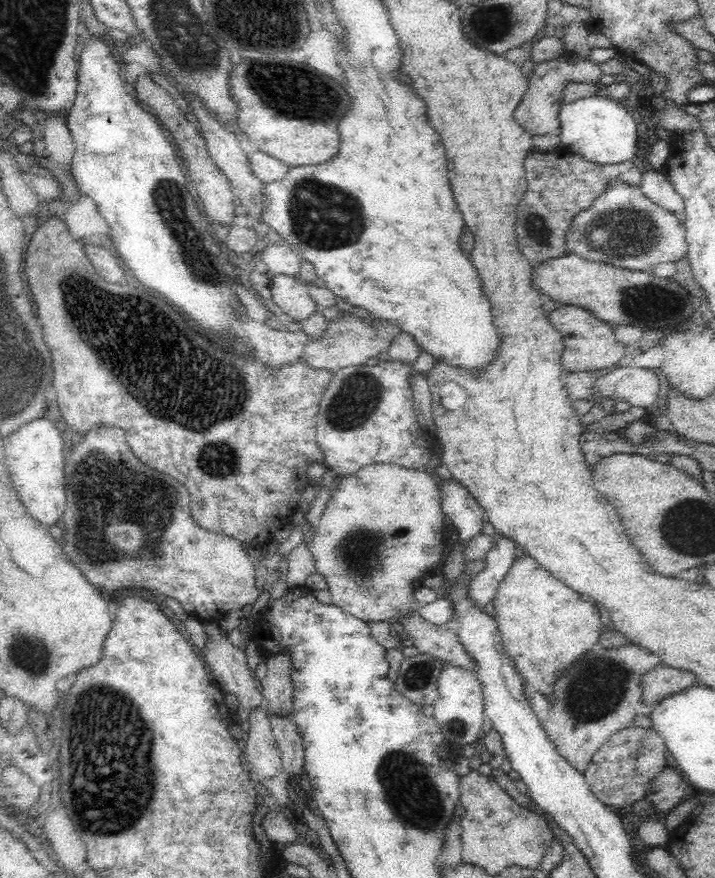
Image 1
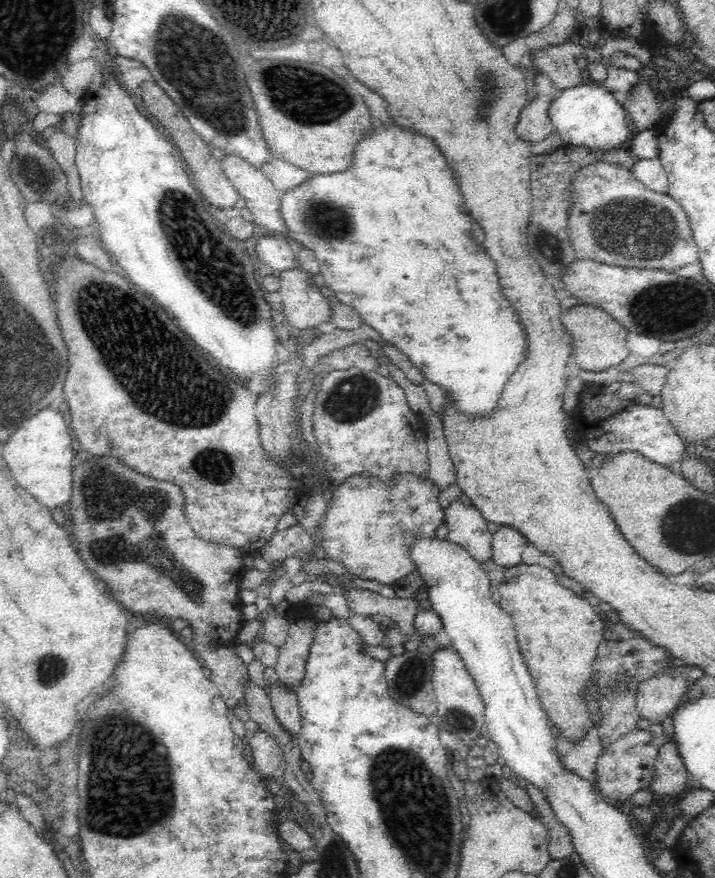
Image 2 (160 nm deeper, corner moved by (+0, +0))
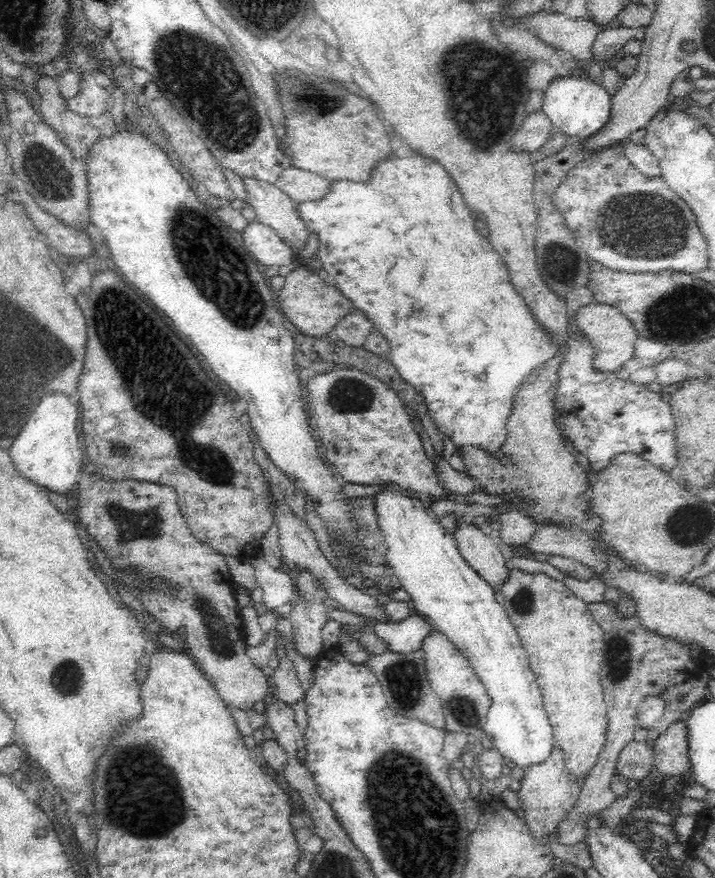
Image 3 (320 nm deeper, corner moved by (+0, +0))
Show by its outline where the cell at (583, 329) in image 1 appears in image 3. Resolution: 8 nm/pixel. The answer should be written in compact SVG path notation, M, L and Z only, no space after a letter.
M591 302L575 312L575 320L582 334L594 345L593 361L597 370L615 373L634 356L634 343L638 338L637 330L631 320L613 305Z

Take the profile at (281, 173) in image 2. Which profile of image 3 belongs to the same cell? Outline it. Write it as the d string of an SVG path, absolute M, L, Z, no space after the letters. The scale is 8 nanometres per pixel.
M291 166L282 172L275 185L297 205L324 198L332 183L316 173Z

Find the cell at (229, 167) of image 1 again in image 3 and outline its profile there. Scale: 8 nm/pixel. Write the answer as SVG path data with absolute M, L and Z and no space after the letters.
M245 178L255 220L273 228L292 249L301 251L309 242L309 230L300 218L295 202L274 183Z

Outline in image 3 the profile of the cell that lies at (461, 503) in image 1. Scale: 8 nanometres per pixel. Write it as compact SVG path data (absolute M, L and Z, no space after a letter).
M462 523L453 538L460 555L478 577L486 581L490 588L500 590L509 579L511 570L498 549L496 540L489 539L488 531Z

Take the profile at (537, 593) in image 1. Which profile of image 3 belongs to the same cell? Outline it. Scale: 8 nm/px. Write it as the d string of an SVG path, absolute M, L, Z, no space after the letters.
M512 569L500 591L542 695L552 727L552 749L562 751L566 773L584 782L605 748L609 727L601 685L603 630L590 616L589 605L552 577Z

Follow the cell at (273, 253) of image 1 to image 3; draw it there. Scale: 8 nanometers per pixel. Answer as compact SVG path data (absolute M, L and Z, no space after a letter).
M256 220L239 233L242 245L264 266L286 266L293 262L294 249L269 226Z

